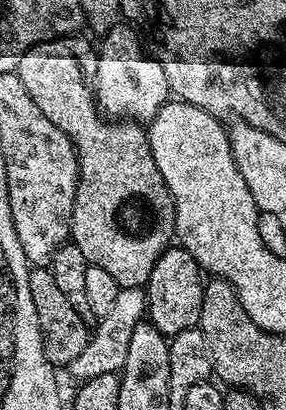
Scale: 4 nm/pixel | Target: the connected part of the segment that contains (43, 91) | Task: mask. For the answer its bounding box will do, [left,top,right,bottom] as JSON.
[16,36,176,288]

